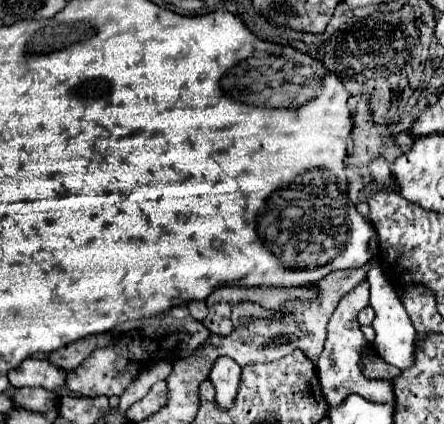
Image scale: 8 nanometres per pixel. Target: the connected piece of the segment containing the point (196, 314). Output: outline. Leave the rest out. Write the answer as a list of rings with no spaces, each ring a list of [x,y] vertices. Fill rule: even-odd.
[[[190,301],[188,303],[188,309],[190,309],[190,315],[198,321],[202,321],[206,315],[208,315],[208,309],[206,309],[206,303],[204,301]]]

